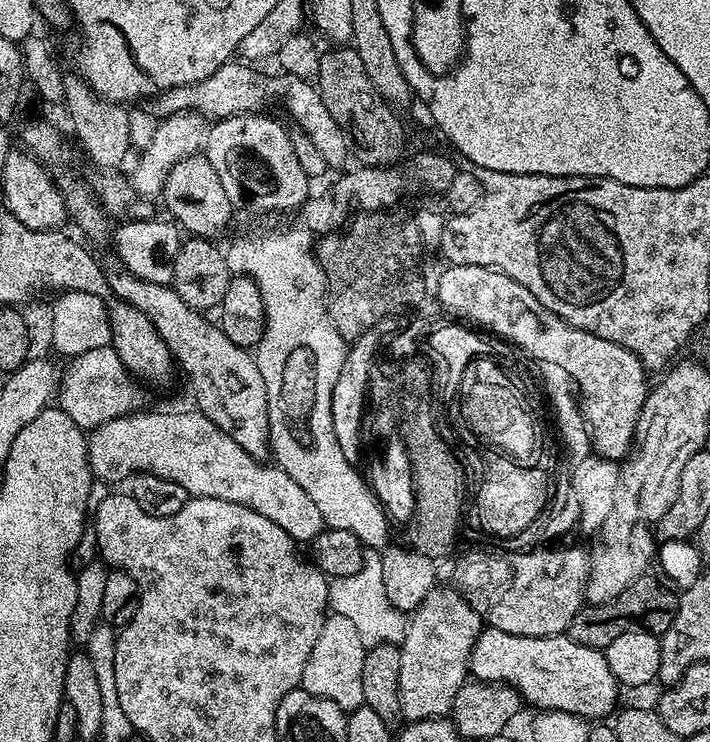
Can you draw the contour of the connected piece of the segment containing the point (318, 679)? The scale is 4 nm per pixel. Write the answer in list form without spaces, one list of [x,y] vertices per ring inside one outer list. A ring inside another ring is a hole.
[[[337,612],[325,615],[322,631],[318,633],[318,642],[314,642],[314,650],[310,650],[306,670],[302,670],[300,687],[318,698],[334,702],[346,714],[356,708],[363,708],[362,662],[365,651],[358,629],[347,618],[342,618],[342,614]]]

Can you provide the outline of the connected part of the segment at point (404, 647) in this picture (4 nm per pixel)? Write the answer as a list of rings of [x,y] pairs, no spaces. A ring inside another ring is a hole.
[[[442,584],[434,586],[407,621],[403,642],[399,645],[399,698],[402,699],[401,717],[405,721],[447,717],[451,713],[455,695],[467,683],[472,650],[483,632],[484,622],[477,610],[464,600],[460,594],[462,592],[456,590]]]

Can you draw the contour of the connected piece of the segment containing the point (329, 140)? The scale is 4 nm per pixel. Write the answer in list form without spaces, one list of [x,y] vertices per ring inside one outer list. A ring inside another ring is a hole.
[[[240,60],[224,63],[210,74],[210,77],[199,80],[196,84],[174,87],[153,97],[148,110],[157,118],[175,116],[180,112],[193,112],[208,120],[224,119],[230,116],[243,115],[245,112],[258,112],[264,102],[274,98],[284,99],[292,121],[310,138],[318,152],[330,168],[342,165],[350,156],[350,140],[341,125],[334,121],[330,110],[322,102],[319,89],[311,82],[292,74],[268,76],[254,70],[253,65]]]

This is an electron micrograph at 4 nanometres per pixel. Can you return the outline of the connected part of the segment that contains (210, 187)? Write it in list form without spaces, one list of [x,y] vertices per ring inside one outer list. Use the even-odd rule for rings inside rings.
[[[202,152],[187,156],[172,167],[161,195],[173,221],[183,231],[188,230],[189,235],[204,239],[217,239],[216,236],[227,228],[232,212],[234,213],[234,206],[227,197],[226,190],[223,189],[219,175],[215,173],[214,166]]]

